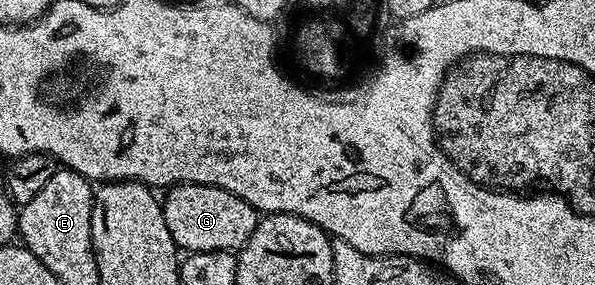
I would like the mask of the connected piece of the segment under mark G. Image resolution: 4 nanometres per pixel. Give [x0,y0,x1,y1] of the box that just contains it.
[161,182,259,254]

